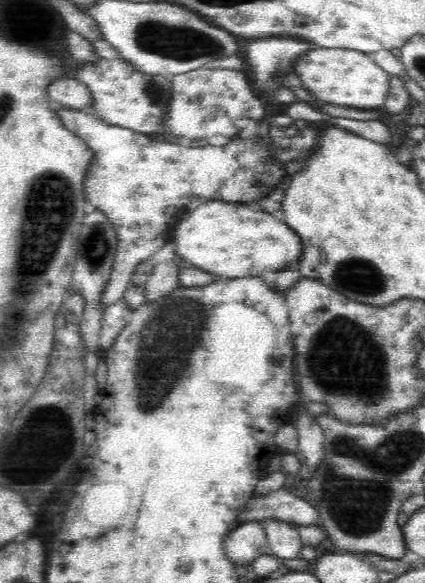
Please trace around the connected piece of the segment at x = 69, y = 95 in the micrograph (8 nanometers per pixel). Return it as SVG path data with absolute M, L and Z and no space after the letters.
M59 78L53 80L46 92L51 111L61 109L85 110L92 104L90 89L75 78Z

